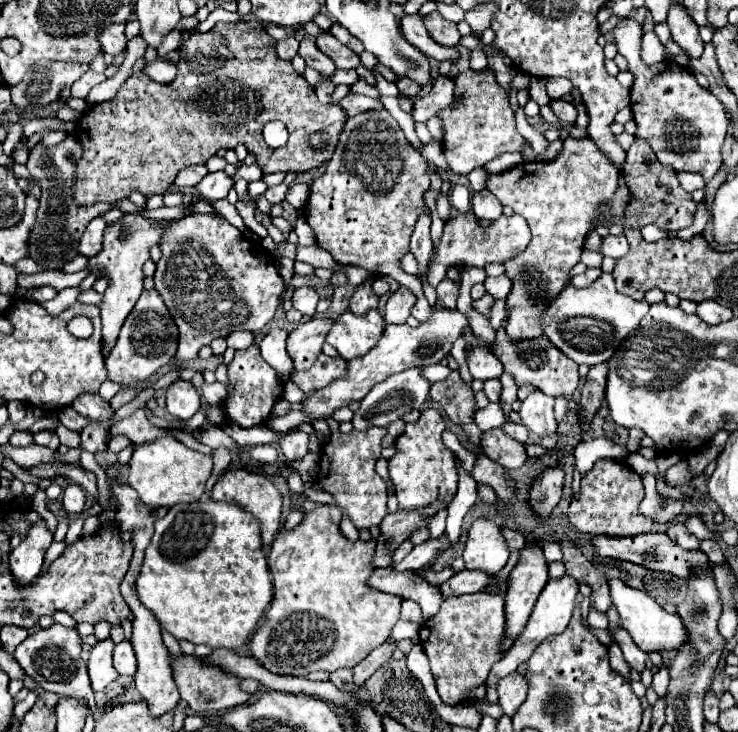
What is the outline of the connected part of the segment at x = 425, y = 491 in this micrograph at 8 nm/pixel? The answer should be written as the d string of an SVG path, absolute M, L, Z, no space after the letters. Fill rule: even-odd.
M423 410L421 418L413 424L407 424L405 432L395 440L395 456L389 460L389 478L397 488L399 510L419 510L431 506L437 500L447 500L451 504L457 494L457 468L455 454L443 444L441 434L445 422L437 410Z

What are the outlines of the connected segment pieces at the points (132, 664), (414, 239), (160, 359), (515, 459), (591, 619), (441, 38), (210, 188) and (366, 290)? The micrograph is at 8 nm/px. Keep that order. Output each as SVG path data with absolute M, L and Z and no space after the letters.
M123 640L121 644L115 646L113 650L113 664L115 664L115 670L123 676L133 676L135 670L137 670L137 662L135 662L135 652L131 648L131 642Z
M421 214L415 226L415 232L411 236L411 254L415 256L417 264L419 264L419 272L417 276L423 280L423 276L427 274L427 264L431 260L431 252L433 252L433 242L429 236L429 226L431 226L431 216Z
M155 290L143 292L121 328L117 346L111 350L109 358L105 360L109 380L119 382L121 386L133 386L137 382L147 380L151 374L155 374L161 366L165 366L175 356L177 340L179 340L177 324L169 314L167 306L163 304L159 292Z
M501 428L485 432L481 440L481 448L493 462L501 464L507 470L517 470L527 460L525 446L513 440L509 434L505 434Z
M591 608L591 610L589 610L587 622L589 622L589 626L591 626L591 628L601 628L601 630L607 630L607 628L609 628L609 620L607 620L607 616L605 616L605 614L601 614L601 612L597 612L595 608Z
M431 12L429 16L425 16L425 28L433 36L433 40L443 46L457 46L461 38L457 24L447 22L439 12Z
M213 172L213 174L207 174L195 186L176 187L172 184L166 192L181 192L184 195L205 198L205 200L221 200L221 198L227 198L227 194L229 194L231 188L233 188L233 180L225 172Z
M367 278L361 286L357 286L355 294L353 294L351 300L349 300L349 308L351 308L351 312L355 312L355 314L365 314L367 310L377 308L379 296L373 292L371 284L373 284L373 278Z

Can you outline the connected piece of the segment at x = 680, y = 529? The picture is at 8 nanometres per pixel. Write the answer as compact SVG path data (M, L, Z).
M673 524L667 530L667 536L677 542L679 546L683 546L685 550L699 550L699 540L683 526L683 524Z

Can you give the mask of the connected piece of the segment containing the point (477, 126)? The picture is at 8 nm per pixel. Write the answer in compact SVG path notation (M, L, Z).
M467 68L461 72L455 78L453 102L449 108L439 112L437 118L441 118L445 128L443 154L455 174L469 174L503 152L519 152L525 144L525 138L515 128L515 116L509 106L509 90L497 84L491 68L483 68L479 72Z

